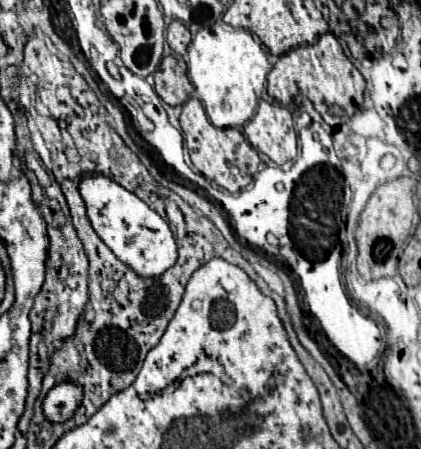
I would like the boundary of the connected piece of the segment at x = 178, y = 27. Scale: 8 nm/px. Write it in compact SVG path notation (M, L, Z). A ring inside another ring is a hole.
M172 21L166 29L166 41L176 55L184 55L190 43L190 31L180 21Z

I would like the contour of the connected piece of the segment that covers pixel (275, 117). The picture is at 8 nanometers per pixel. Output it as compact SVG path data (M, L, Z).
M262 99L256 115L244 125L246 139L276 165L296 157L296 131L286 107Z

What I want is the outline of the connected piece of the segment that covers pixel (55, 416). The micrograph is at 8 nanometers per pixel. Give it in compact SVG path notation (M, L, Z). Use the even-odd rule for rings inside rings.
M60 383L44 399L44 413L50 421L66 421L78 409L82 391L76 383Z

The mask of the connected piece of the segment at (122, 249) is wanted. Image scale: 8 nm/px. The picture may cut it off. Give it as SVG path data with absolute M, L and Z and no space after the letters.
M86 173L80 183L80 193L88 209L88 219L98 237L134 273L140 277L160 277L176 263L178 245L170 225L134 193L100 173Z

